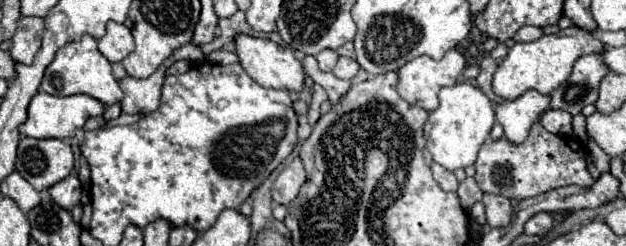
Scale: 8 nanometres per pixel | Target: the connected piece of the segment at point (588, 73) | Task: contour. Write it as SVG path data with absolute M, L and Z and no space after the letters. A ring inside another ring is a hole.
M594 52L576 60L566 84L560 84L550 94L550 108L578 114L584 106L594 104L598 100L598 86L608 74L608 66L602 56L604 52Z

